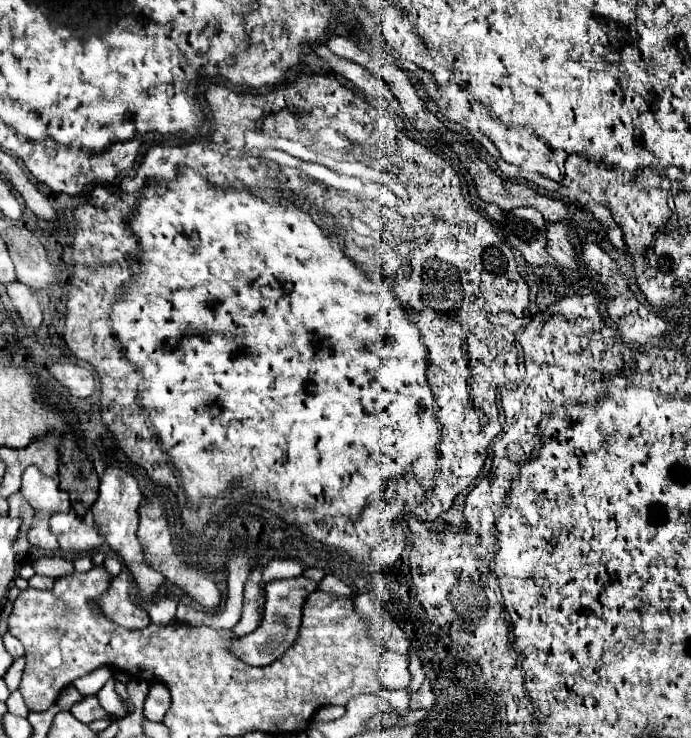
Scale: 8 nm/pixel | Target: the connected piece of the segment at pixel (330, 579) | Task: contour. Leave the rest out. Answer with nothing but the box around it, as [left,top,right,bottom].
[319,576,353,596]

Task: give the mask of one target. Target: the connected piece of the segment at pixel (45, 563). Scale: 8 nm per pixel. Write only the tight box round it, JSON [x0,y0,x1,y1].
[31,558,75,580]

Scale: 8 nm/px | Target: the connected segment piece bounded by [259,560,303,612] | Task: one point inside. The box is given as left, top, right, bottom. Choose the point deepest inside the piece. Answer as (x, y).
(276, 569)

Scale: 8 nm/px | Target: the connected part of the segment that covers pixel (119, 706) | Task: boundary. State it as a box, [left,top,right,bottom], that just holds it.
[96,677,129,719]

